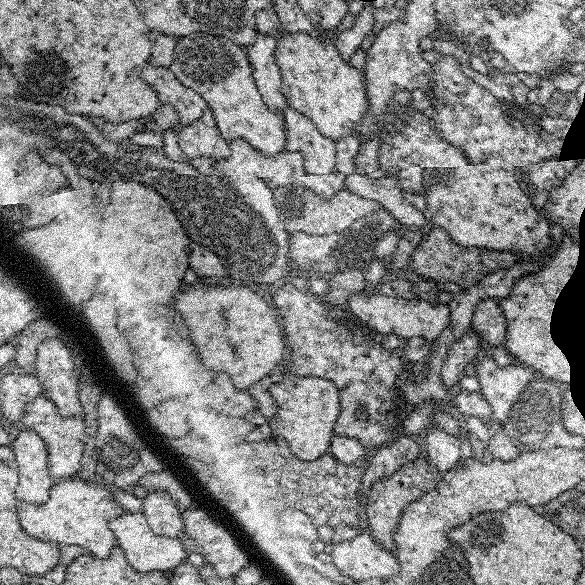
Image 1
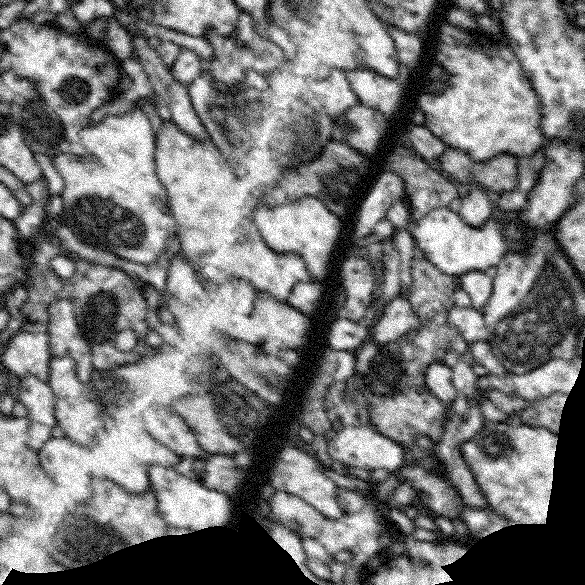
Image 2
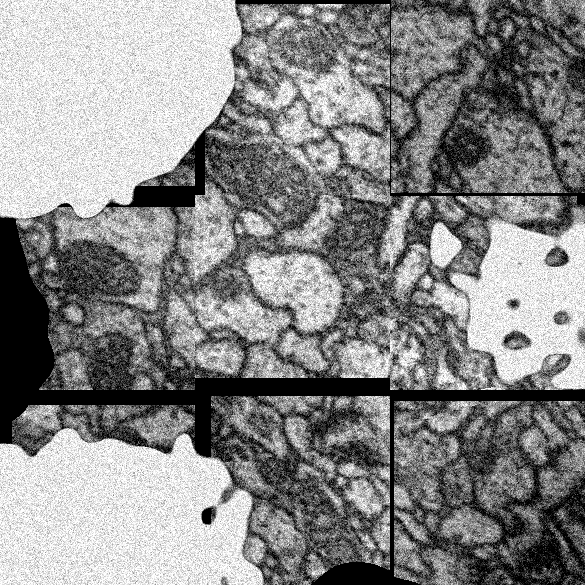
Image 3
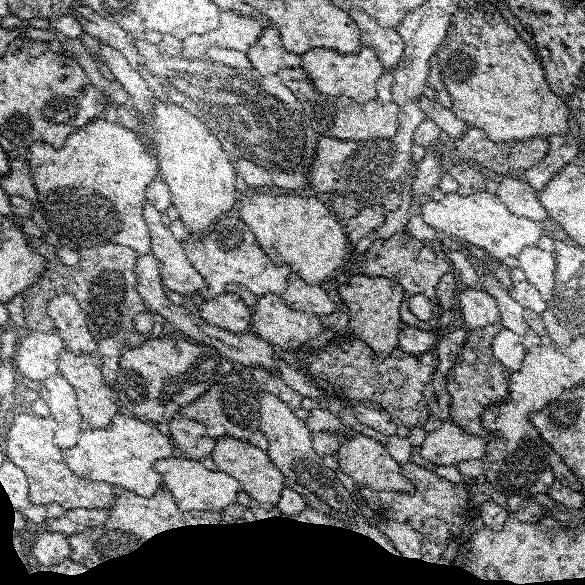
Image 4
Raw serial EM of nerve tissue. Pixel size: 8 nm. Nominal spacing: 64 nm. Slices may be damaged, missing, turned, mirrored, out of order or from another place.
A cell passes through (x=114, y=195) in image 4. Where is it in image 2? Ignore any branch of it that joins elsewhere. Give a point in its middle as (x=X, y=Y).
(x=123, y=203)

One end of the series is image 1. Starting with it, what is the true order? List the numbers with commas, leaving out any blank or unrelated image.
1, 4, 3, 2

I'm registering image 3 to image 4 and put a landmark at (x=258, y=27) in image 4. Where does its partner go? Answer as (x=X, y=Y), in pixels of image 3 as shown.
(x=283, y=96)

